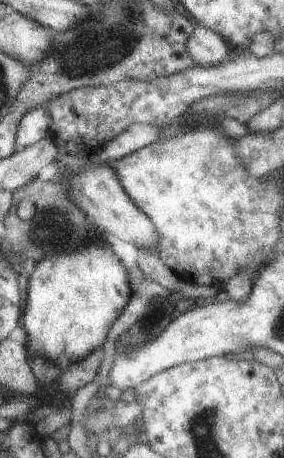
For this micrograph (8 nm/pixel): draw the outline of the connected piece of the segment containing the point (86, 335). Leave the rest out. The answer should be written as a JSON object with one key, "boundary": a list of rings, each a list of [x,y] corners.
{"boundary":[[[94,235],[92,241],[80,245],[74,251],[60,251],[36,261],[30,275],[27,275],[26,297],[20,317],[26,334],[25,353],[29,357],[40,357],[53,364],[62,357],[66,366],[84,359],[84,355],[88,355],[96,345],[104,341],[112,321],[128,303],[128,274],[120,257],[104,243],[100,235]]]}

